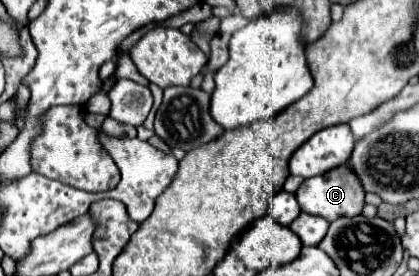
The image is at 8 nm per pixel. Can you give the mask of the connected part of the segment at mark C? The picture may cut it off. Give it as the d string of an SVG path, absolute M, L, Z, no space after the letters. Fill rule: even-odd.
M347 163L319 175L319 177L305 179L301 183L301 187L295 191L295 197L299 201L301 211L305 211L309 215L319 215L319 217L323 217L327 221L335 221L337 217L355 217L365 207L363 183Z

